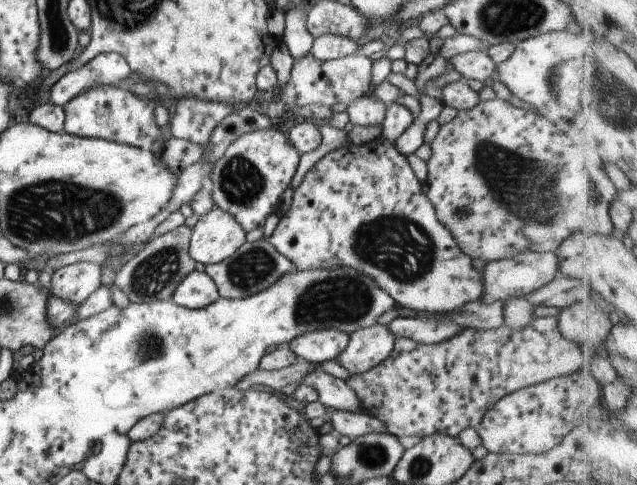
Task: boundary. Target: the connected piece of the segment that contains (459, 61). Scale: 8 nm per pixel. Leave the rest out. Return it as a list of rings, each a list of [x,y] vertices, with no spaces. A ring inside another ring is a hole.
[[[482,50],[454,55],[448,59],[448,63],[454,67],[453,71],[460,73],[464,80],[474,79],[483,83],[493,77],[497,69],[490,55]]]

